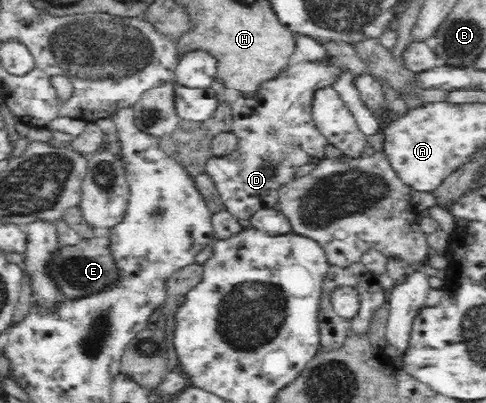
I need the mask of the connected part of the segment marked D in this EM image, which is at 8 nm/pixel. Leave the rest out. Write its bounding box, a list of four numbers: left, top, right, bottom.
[206,61,338,228]

